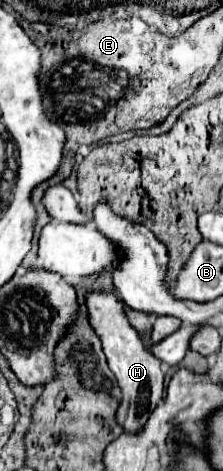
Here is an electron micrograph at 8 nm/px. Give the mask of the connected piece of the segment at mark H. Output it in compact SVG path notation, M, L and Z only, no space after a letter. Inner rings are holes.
M87 294L89 316L93 320L93 330L99 334L103 342L103 352L107 356L107 364L117 378L117 384L123 392L123 400L115 412L115 422L129 434L137 434L149 420L149 414L155 410L163 396L163 372L161 362L153 358L137 332L129 326L123 304L113 294ZM151 392L151 394L149 394Z

